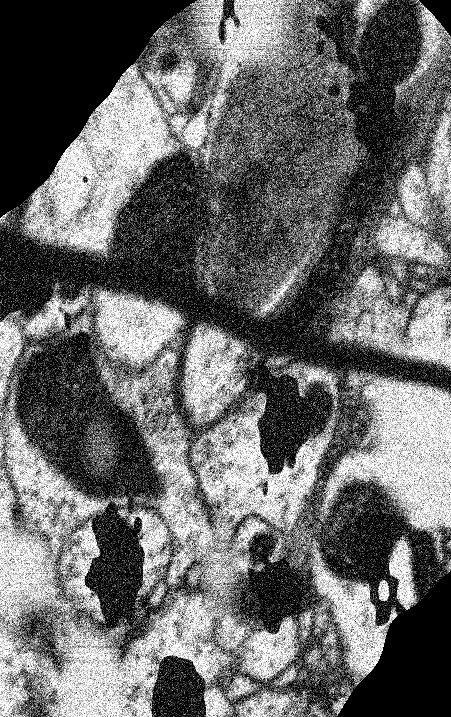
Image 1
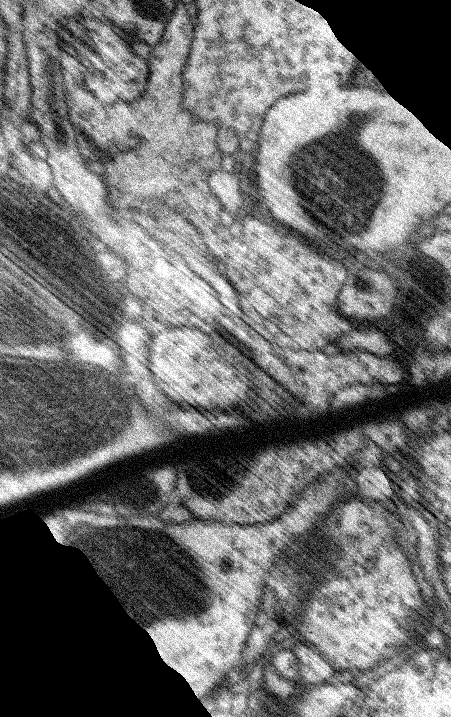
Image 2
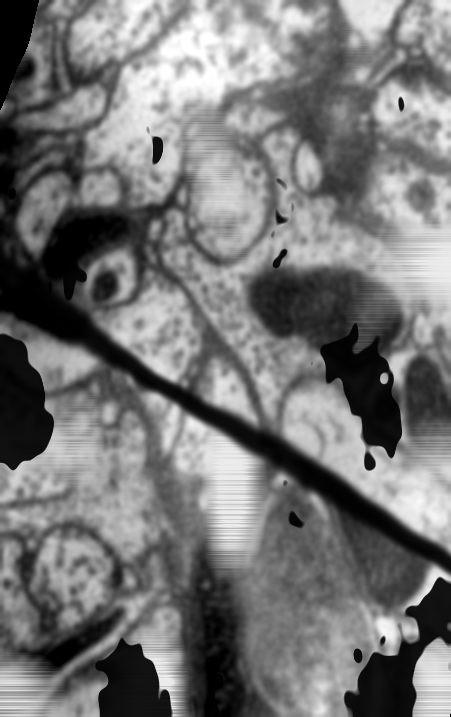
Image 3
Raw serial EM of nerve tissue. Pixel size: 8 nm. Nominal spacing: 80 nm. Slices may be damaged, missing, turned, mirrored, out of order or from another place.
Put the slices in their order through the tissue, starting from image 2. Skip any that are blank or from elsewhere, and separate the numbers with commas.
2, 3, 1

